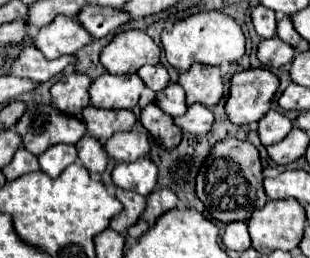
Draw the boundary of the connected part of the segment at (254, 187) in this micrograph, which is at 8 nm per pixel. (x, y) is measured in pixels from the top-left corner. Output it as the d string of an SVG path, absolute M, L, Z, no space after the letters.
M226 138L218 142L212 148L212 154L202 162L196 178L196 192L218 222L248 222L252 212L268 202L262 180L262 162L258 150L250 142Z

